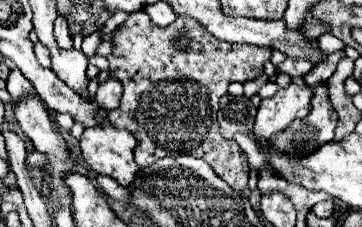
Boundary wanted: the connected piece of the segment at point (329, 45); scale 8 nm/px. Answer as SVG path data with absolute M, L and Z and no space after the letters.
M322 34L322 36L318 38L318 44L320 44L320 48L324 48L326 54L332 54L332 52L336 52L336 50L344 50L344 48L346 48L346 44L344 44L342 40L334 38L332 34Z

